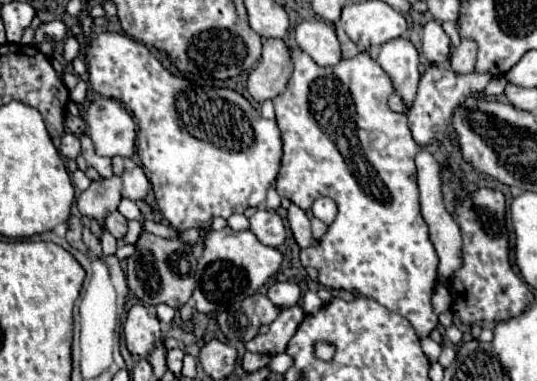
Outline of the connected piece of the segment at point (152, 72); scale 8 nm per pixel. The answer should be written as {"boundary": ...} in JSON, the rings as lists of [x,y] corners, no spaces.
{"boundary":[[[104,32],[104,34],[98,34],[94,40],[92,40],[92,46],[88,50],[88,74],[90,74],[90,86],[106,96],[106,98],[120,98],[120,102],[126,104],[126,108],[132,112],[132,116],[136,118],[138,126],[140,126],[140,132],[138,132],[138,158],[144,166],[144,170],[148,172],[148,178],[152,182],[152,188],[154,188],[154,196],[156,196],[156,202],[158,202],[158,208],[160,212],[164,214],[164,218],[180,232],[188,230],[188,228],[204,228],[208,230],[210,228],[210,218],[214,216],[224,216],[224,218],[230,218],[232,214],[242,214],[246,208],[254,208],[254,206],[260,206],[264,200],[266,200],[266,190],[272,186],[272,180],[276,178],[276,172],[280,170],[280,156],[282,156],[282,140],[280,140],[280,130],[276,126],[274,120],[266,120],[260,116],[260,112],[238,92],[234,90],[228,90],[228,88],[194,88],[190,82],[186,82],[182,76],[172,76],[150,52],[148,48],[142,44],[142,42],[136,42],[124,34],[114,34],[114,32]]]}

